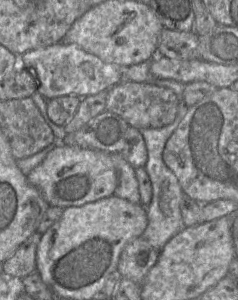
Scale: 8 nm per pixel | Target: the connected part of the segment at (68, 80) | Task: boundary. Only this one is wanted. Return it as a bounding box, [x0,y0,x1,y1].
[19,41,124,100]

